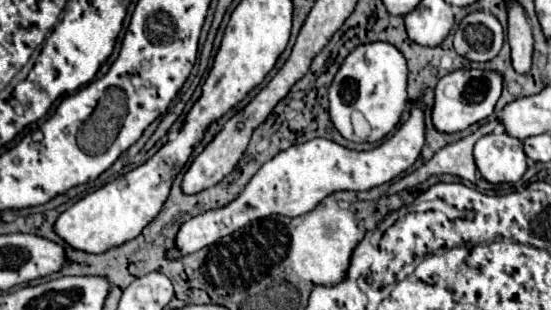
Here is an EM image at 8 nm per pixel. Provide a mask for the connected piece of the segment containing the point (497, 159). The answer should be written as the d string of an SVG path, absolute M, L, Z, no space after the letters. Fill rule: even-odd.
M507 132L485 134L475 144L475 164L491 184L517 182L527 170L523 142Z

